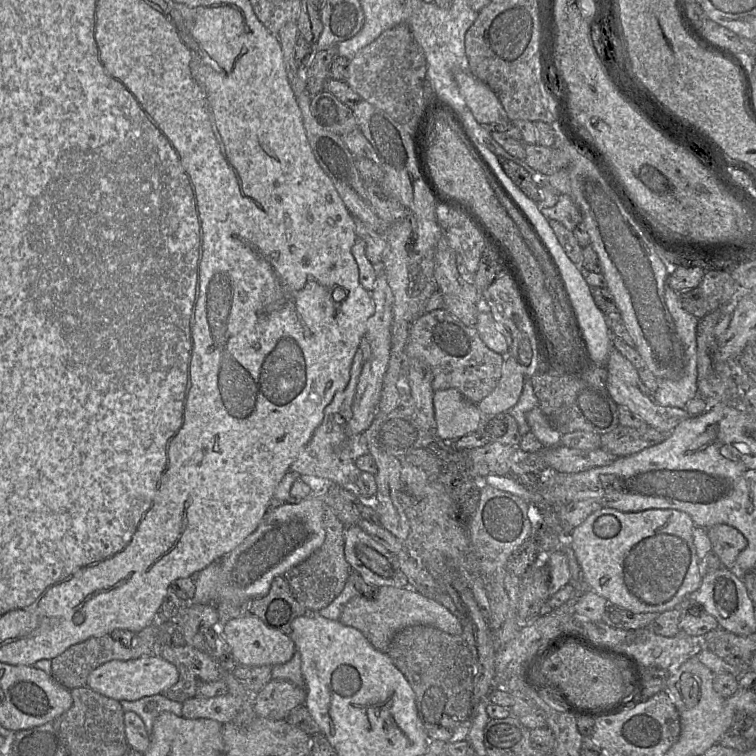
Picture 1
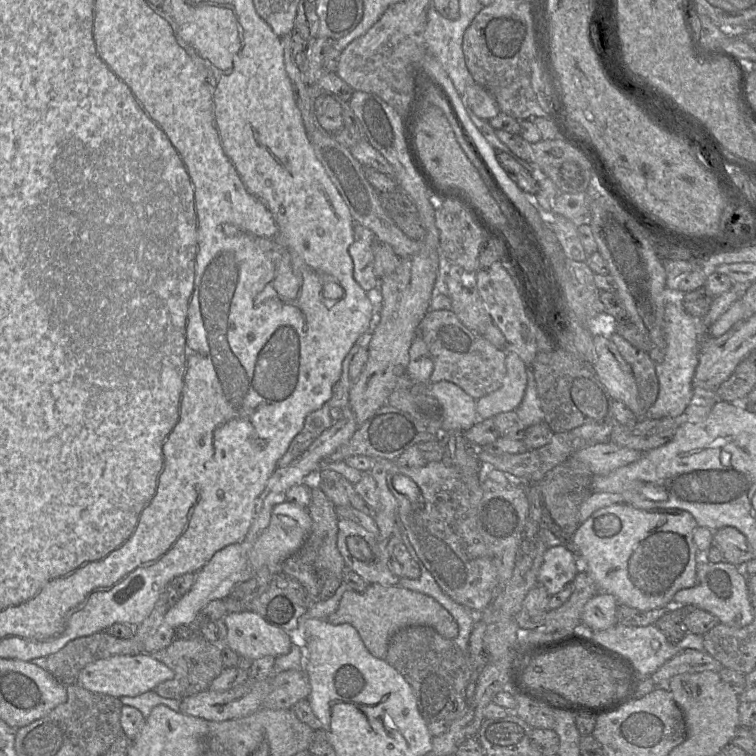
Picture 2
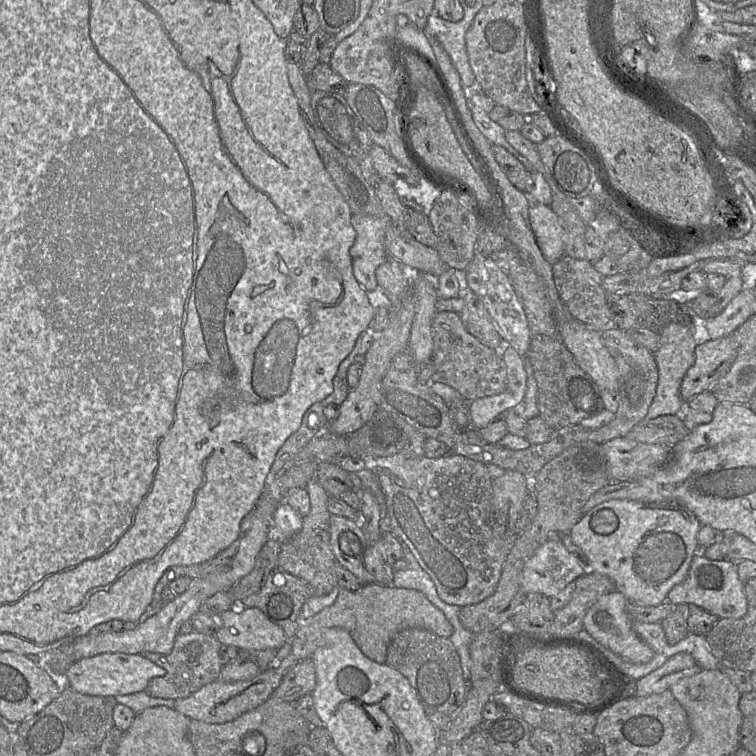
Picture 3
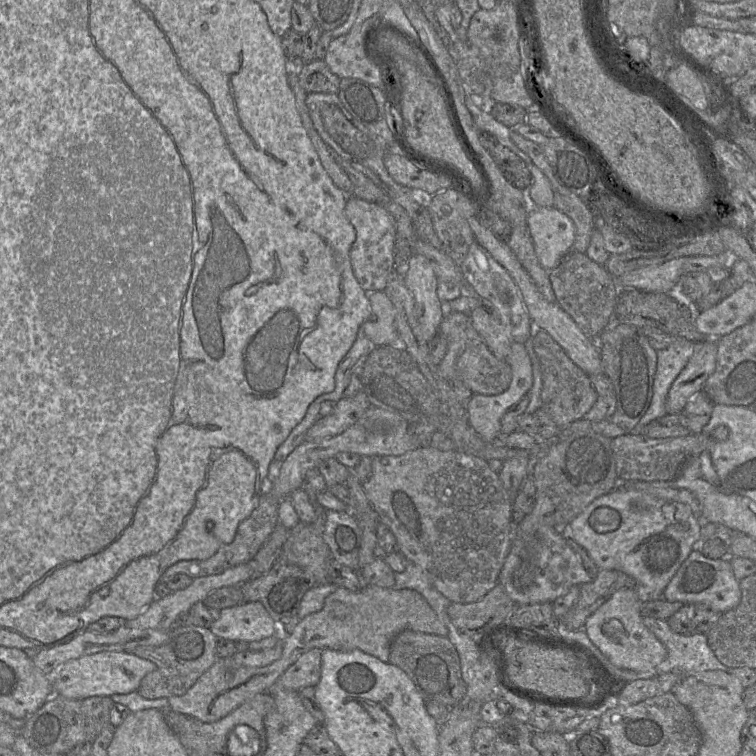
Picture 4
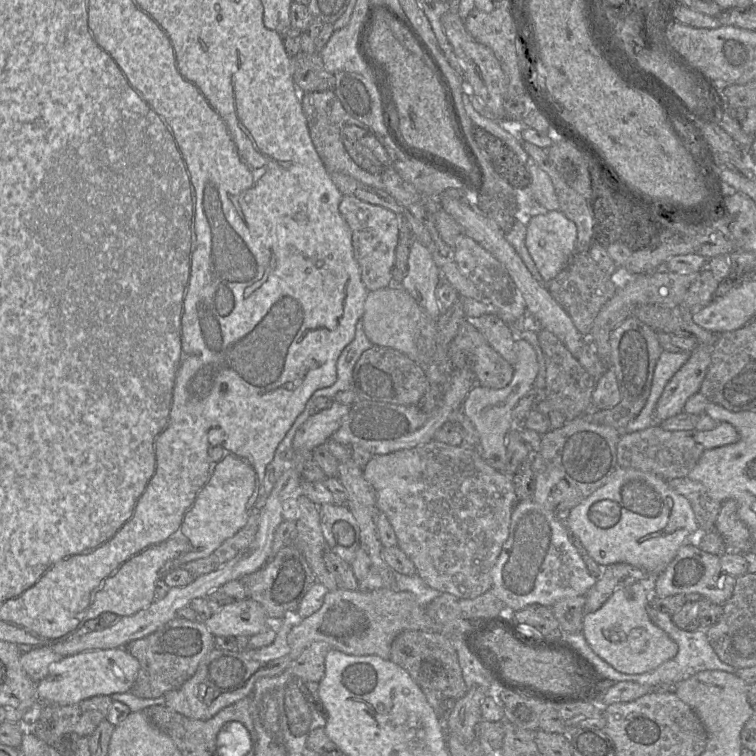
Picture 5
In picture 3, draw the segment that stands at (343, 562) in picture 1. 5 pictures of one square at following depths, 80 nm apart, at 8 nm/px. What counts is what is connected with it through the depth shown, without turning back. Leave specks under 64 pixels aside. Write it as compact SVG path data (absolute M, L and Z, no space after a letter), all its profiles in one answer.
M317 479L310 480L305 489L310 497L310 512L306 517L303 517L302 529L282 543L278 556L278 567L308 582L312 596L319 597L329 594L338 586L337 564L339 563L330 544L329 522L331 513L327 508L330 495Z

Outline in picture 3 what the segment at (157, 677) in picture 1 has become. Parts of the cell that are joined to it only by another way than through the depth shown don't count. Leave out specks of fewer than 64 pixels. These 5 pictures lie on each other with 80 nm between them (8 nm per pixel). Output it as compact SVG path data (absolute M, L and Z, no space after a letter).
M107 652L77 660L66 671L64 681L58 681L81 694L115 697L142 692L150 679L165 674L166 671L162 667L140 654Z

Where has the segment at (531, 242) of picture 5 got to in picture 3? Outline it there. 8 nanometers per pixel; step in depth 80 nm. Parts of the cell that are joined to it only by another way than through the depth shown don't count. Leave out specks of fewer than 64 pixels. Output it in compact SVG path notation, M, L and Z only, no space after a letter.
M531 204L529 220L536 243L545 260L550 264L554 264L565 256L563 227L550 206Z

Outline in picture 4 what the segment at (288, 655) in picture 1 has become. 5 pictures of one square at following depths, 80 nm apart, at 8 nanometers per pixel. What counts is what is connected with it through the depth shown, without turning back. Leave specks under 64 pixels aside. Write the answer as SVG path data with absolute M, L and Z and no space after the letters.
M242 602L239 605L220 610L220 616L210 628L211 632L220 639L233 642L246 641L247 643L259 641L281 632L276 630L276 623L270 617L261 602Z

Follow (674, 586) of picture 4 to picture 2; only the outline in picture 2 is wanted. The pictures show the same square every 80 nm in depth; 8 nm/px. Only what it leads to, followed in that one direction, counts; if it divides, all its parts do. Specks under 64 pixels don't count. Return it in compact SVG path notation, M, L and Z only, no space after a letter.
M699 560L697 567L697 582L693 587L677 591L673 597L672 605L695 605L719 619L720 623L734 628L742 628L752 623L754 619L753 608L750 601L747 576L742 568L726 561L710 563Z

